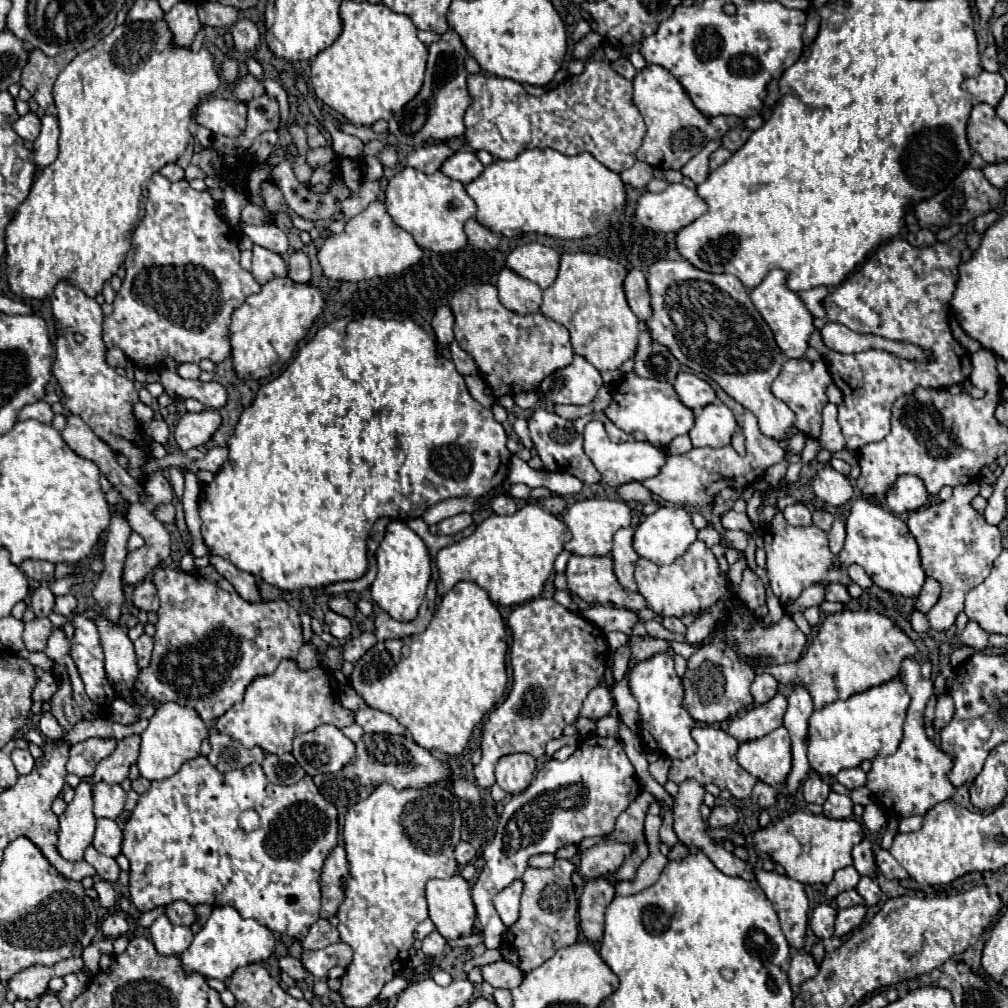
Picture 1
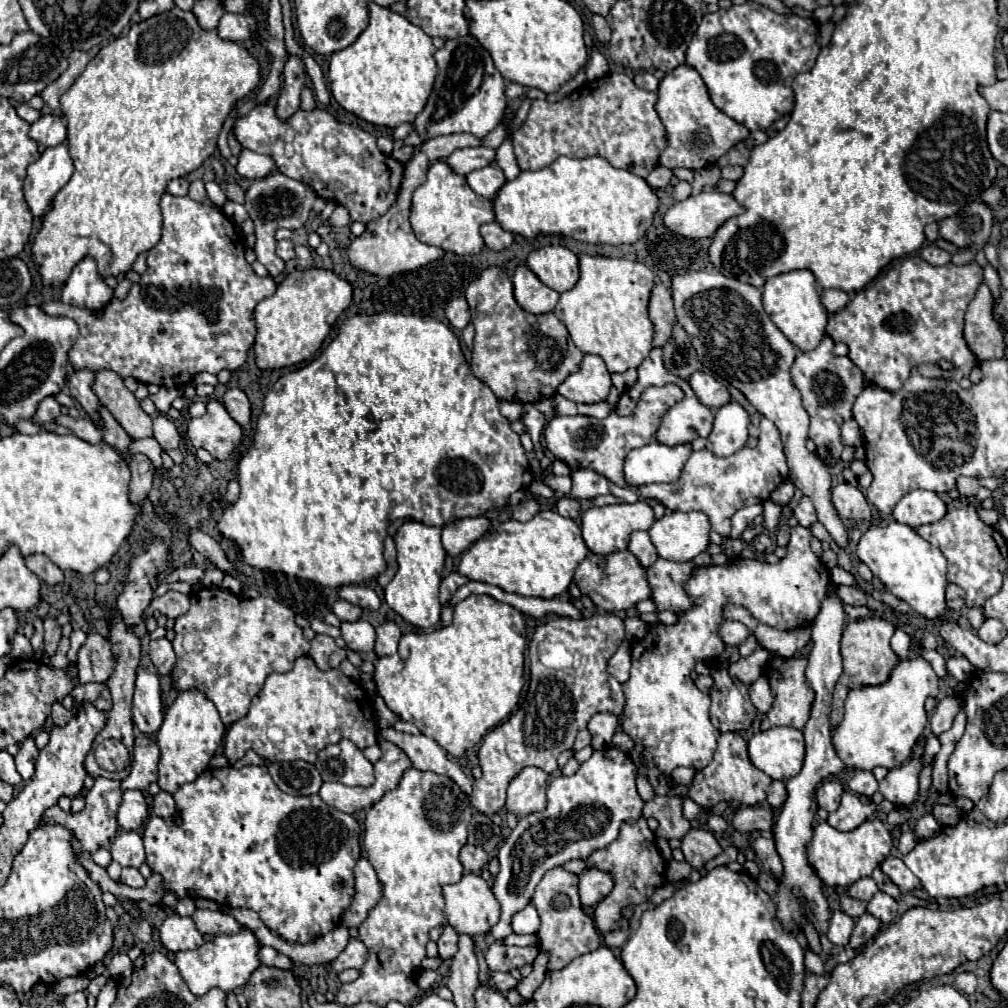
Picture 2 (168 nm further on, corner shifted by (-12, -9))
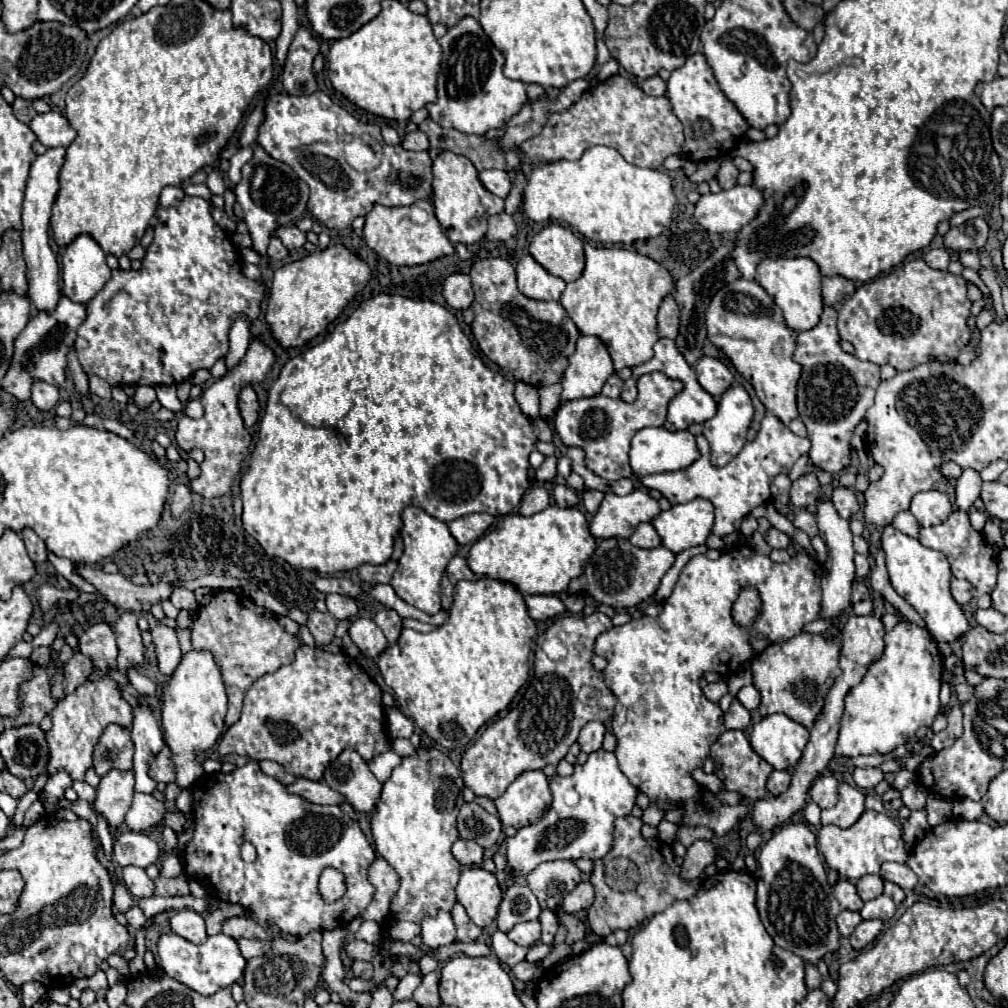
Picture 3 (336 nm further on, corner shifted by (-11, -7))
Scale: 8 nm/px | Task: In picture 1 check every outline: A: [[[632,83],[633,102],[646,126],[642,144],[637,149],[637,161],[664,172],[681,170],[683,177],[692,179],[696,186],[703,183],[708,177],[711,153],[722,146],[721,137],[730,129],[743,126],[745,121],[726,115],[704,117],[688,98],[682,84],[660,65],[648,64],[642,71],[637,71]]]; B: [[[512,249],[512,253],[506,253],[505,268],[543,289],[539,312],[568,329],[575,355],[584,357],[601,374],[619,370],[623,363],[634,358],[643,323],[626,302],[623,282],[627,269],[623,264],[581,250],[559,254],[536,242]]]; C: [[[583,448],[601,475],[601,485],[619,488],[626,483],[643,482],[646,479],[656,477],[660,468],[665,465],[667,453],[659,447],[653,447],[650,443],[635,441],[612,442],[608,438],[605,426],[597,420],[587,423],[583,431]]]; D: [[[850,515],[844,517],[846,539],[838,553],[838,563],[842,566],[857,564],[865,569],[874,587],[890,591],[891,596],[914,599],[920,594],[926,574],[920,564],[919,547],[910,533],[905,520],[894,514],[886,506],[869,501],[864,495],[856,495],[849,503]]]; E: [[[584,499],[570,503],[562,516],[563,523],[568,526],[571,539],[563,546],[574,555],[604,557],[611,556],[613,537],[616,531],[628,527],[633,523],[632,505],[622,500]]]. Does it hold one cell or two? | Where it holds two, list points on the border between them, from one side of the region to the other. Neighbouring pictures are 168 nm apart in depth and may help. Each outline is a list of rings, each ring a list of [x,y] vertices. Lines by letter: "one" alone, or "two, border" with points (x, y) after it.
A: two, border (720, 139), (713, 138), (681, 170)
B: two, border (561, 254), (555, 279), (543, 290)
C: one
D: one
E: one

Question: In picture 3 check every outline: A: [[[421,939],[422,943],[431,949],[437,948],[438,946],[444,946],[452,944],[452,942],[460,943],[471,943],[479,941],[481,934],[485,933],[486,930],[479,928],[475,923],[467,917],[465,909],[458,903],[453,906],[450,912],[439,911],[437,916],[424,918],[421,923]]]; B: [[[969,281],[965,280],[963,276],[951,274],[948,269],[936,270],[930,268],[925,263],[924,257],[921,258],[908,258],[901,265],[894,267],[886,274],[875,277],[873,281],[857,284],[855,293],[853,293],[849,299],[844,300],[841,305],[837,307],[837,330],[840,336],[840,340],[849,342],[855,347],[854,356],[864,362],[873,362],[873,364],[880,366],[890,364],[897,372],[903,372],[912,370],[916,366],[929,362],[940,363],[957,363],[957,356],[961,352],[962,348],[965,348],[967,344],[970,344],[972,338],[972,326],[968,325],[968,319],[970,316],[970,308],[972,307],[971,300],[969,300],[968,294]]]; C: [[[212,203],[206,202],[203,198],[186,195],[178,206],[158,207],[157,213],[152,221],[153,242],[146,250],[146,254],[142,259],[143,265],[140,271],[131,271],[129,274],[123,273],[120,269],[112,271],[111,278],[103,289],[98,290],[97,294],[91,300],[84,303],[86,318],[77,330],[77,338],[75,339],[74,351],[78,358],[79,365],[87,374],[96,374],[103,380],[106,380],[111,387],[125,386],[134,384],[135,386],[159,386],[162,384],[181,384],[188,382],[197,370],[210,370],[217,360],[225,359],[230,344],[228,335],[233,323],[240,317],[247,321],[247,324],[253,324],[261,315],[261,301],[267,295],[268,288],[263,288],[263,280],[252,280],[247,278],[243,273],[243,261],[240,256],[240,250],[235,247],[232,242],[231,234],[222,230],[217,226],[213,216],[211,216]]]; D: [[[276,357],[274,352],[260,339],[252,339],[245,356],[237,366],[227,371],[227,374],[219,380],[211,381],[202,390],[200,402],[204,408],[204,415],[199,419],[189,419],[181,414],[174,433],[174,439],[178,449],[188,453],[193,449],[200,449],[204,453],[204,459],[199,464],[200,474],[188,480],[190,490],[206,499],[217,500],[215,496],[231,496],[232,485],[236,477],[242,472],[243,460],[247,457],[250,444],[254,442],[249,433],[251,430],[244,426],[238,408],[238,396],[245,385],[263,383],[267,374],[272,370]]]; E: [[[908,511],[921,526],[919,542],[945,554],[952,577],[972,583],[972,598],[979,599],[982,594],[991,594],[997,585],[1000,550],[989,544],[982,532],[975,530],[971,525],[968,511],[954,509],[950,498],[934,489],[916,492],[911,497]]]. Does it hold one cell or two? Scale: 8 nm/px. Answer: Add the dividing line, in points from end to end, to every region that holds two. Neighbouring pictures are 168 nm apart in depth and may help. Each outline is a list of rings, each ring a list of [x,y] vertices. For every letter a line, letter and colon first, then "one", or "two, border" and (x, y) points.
A: two, border (450, 912), (454, 923), (456, 940)
B: one
C: one
D: one
E: two, border (954, 509), (944, 520), (937, 524), (921, 527)

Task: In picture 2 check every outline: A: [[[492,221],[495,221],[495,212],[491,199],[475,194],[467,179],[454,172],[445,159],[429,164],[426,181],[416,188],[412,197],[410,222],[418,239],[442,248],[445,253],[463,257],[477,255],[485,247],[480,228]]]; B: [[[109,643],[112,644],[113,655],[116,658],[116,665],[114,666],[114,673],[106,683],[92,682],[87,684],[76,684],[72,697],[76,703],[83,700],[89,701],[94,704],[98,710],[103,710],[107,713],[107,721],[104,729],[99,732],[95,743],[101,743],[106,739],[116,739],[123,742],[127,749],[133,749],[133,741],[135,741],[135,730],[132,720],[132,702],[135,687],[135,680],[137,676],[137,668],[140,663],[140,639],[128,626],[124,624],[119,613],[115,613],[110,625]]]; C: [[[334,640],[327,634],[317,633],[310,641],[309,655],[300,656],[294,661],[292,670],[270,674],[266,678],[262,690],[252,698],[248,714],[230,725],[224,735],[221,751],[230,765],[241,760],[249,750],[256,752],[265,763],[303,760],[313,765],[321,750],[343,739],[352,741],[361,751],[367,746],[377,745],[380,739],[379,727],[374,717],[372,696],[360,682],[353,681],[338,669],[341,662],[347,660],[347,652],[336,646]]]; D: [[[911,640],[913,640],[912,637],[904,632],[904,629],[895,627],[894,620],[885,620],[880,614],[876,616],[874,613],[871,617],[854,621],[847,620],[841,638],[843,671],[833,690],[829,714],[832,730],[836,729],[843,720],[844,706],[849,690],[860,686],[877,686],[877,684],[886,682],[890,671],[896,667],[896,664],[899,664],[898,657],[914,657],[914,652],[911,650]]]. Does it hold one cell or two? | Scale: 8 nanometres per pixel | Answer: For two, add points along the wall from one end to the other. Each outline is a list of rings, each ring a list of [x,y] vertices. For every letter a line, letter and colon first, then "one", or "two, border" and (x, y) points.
A: one
B: two, border (106, 683), (112, 702), (107, 712)
C: two, border (309, 654), (309, 657), (322, 669), (329, 667), (337, 668)
D: two, border (895, 627), (889, 643), (891, 649), (899, 656)

